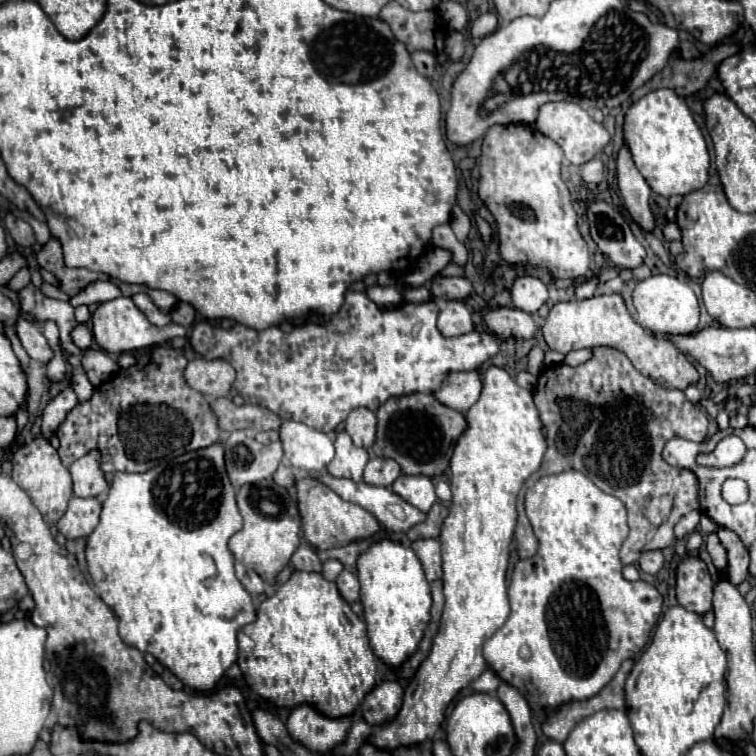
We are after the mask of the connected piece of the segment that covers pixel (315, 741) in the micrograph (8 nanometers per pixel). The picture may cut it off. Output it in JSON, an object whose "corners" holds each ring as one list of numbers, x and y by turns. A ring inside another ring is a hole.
{"corners":[[302,704,288,716,286,728,294,742,306,746,310,752,330,752,334,746,344,742,352,720,346,718,324,718,312,706]]}

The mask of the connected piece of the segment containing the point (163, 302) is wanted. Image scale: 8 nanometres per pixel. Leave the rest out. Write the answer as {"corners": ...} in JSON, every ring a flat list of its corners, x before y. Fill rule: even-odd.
{"corners":[[150,290,150,298,166,314,172,312,176,308,176,304,178,304,178,298,174,298,170,292,164,292,164,290]]}

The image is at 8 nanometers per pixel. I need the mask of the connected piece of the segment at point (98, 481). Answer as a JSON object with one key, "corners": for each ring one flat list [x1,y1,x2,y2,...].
{"corners":[[90,452,72,462,70,476,74,482,74,496,98,496,102,490,108,488,108,482,104,480,104,472,100,470,98,460,98,452]]}

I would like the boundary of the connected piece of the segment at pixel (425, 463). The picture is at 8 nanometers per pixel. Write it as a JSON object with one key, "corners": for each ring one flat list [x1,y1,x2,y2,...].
{"corners":[[406,394,398,398,388,398,378,410,378,430,374,452,380,458,392,458,402,466,404,474,424,474,440,476,450,464,452,446,466,430,466,418,462,412,440,404,432,394]]}

